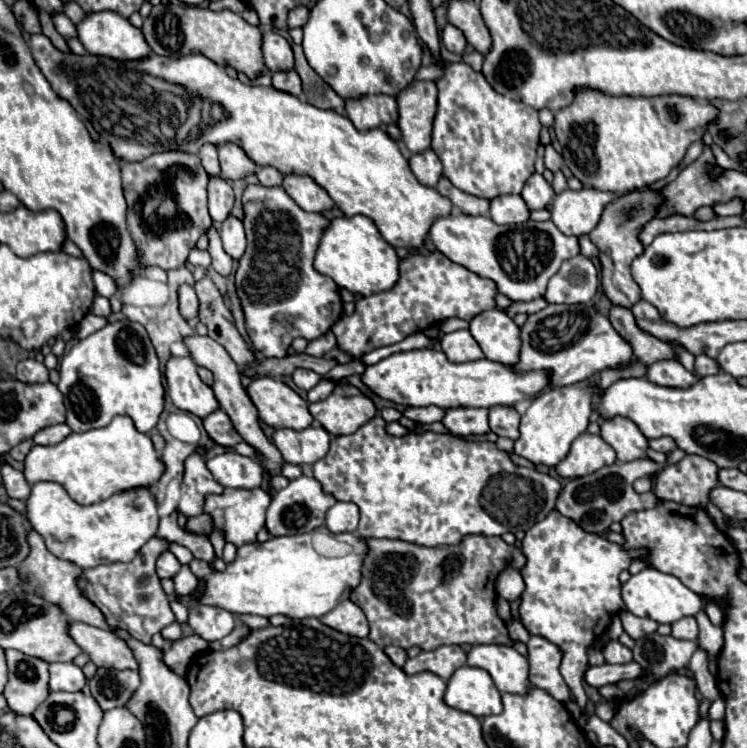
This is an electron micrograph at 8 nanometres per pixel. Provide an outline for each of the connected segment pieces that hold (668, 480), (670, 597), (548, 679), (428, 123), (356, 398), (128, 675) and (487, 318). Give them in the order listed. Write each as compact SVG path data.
M688 454L678 464L664 466L658 474L654 494L662 502L706 508L708 492L718 484L718 466L704 456Z
M646 568L638 574L632 574L628 582L622 584L622 600L624 608L632 612L634 616L646 616L656 620L658 624L674 624L676 620L684 616L694 616L702 608L700 596L692 592L688 586L684 586L676 576L664 574L656 568Z
M530 636L528 640L528 662L530 662L530 682L550 696L564 698L566 682L560 676L562 650L542 636Z
M414 80L410 88L404 88L396 96L398 102L398 128L402 142L412 154L430 148L432 120L436 116L438 90L434 82Z
M342 382L336 384L326 400L310 404L310 412L332 436L342 436L356 432L362 424L374 418L376 406L356 386Z
M100 668L90 680L90 691L102 710L110 710L116 706L126 706L138 684L140 676L134 670Z
M500 308L482 312L470 322L470 334L480 344L484 356L506 366L514 366L520 356L520 328Z

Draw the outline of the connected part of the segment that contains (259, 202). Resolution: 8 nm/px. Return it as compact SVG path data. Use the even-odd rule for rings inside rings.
M248 186L242 204L248 248L236 268L236 294L254 350L266 358L284 358L294 338L312 342L342 316L338 286L312 266L328 220L322 214L304 212L280 186Z

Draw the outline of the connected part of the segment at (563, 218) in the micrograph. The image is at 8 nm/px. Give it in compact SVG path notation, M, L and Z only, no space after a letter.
M582 188L578 192L564 190L550 206L552 222L566 236L582 236L596 228L604 206L614 200L616 194L594 188Z

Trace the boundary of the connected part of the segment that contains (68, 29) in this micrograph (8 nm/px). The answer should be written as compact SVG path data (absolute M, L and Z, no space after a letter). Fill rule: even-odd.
M54 12L54 14L50 14L50 18L52 18L56 30L58 30L64 38L76 36L76 26L72 24L72 20L70 20L68 16L64 16L64 14L60 14L60 12Z

